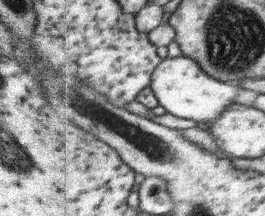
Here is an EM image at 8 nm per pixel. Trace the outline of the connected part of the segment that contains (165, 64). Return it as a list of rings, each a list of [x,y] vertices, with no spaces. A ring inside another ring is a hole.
[[[185,55],[162,58],[152,75],[151,89],[161,106],[174,116],[192,119],[198,125],[208,126],[237,101],[243,87],[211,77],[198,61]]]

